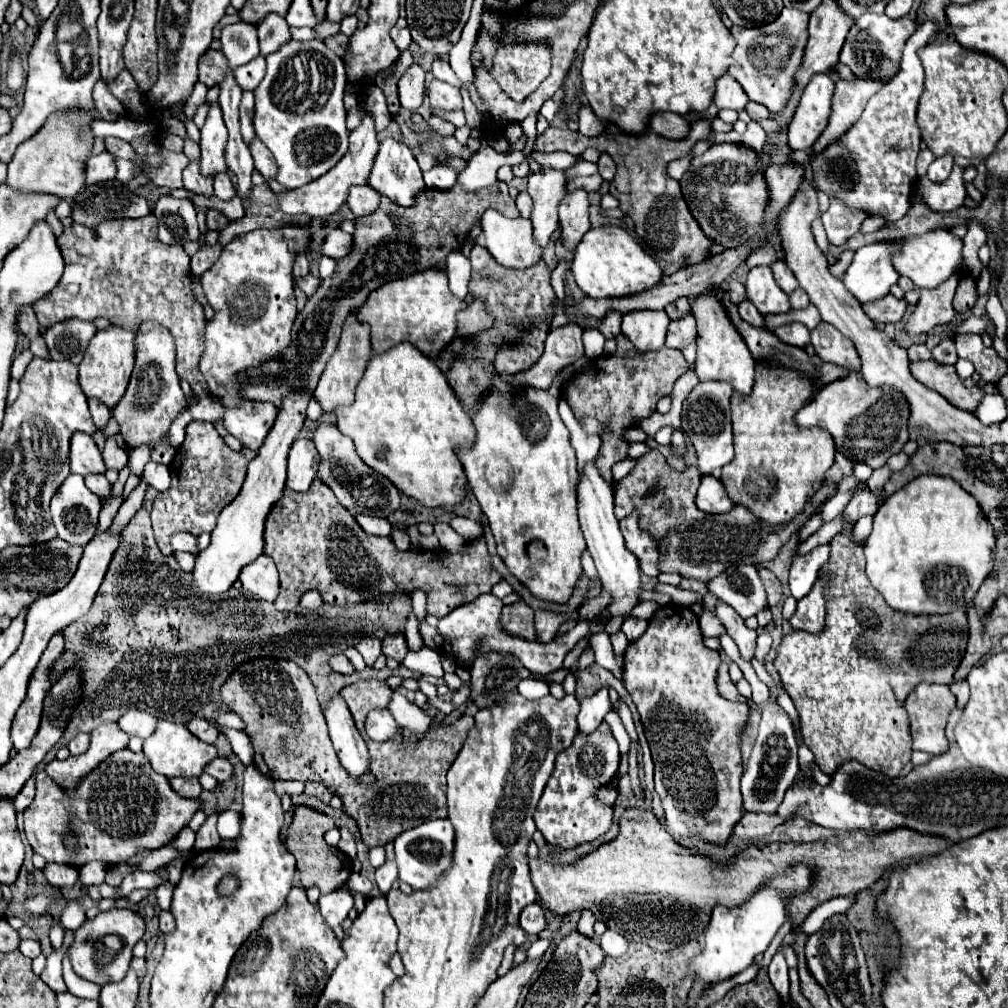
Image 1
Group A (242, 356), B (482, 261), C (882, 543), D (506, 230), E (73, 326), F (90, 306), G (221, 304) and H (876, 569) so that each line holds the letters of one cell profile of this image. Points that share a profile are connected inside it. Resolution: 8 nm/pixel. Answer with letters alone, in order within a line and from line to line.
A G
B
C H
D
E
F

